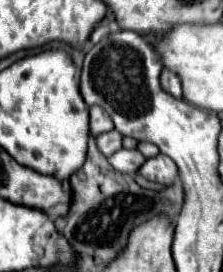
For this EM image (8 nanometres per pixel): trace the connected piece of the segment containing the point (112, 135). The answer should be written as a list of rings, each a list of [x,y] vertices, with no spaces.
[[[115,129],[113,131],[107,131],[103,135],[97,135],[97,147],[107,157],[113,155],[115,151],[119,151],[123,147],[121,141],[123,141],[123,135],[119,135],[119,131],[115,131]]]

